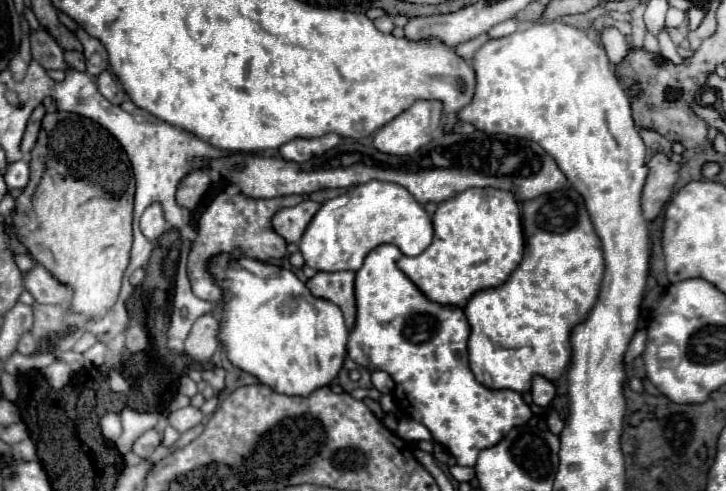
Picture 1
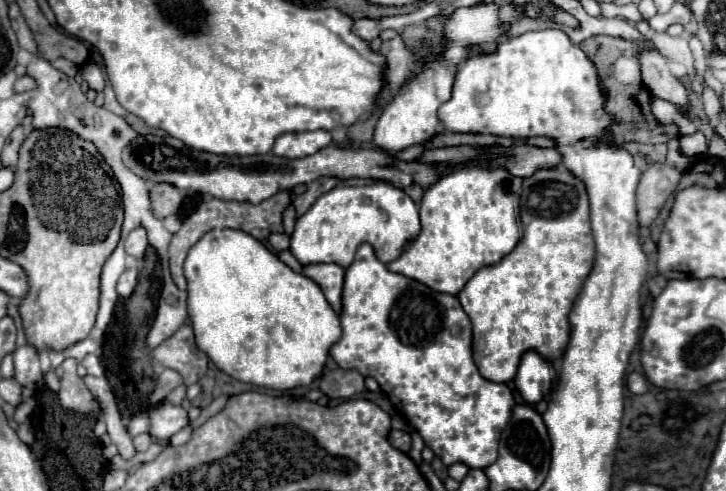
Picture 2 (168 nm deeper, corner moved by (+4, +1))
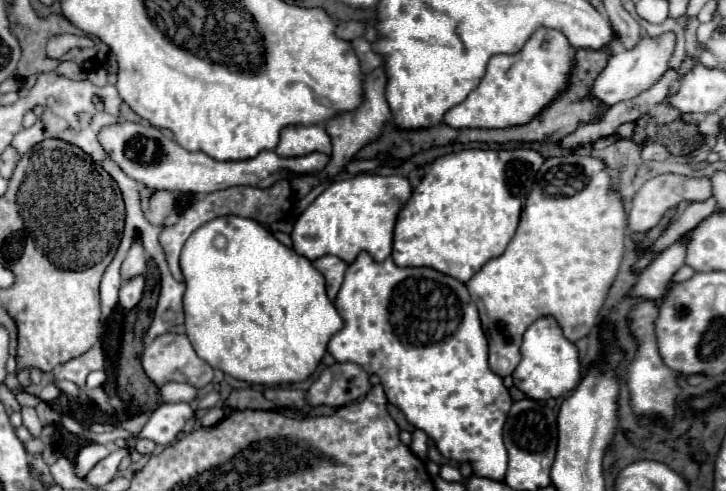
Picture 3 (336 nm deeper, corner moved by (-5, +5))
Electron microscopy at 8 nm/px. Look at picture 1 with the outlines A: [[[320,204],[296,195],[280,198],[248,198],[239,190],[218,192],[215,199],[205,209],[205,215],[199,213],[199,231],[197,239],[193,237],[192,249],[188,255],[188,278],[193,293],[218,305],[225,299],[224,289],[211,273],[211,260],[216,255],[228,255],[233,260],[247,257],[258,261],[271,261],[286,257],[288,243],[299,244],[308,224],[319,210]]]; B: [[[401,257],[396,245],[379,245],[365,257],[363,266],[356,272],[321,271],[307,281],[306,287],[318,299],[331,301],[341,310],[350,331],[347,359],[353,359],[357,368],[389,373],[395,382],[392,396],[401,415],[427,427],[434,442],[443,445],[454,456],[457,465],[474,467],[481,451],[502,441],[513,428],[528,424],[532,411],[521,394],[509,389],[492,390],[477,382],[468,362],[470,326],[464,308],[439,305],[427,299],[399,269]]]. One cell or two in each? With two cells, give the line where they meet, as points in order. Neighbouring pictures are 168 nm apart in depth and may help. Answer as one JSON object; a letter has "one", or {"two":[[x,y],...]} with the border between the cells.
{"A":{"two":[[304,197],[301,202],[293,206],[281,208],[270,220],[271,228],[287,244]]},"B":{"two":[[356,272],[354,277],[356,317],[354,327],[350,332]]}}

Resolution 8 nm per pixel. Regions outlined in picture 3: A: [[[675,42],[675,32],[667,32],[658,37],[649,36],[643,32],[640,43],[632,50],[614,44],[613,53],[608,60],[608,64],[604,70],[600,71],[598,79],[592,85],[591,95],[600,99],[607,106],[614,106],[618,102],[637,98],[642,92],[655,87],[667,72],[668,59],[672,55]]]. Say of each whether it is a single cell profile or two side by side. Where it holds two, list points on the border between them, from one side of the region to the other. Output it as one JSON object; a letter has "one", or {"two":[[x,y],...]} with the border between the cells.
{"A":"one"}

